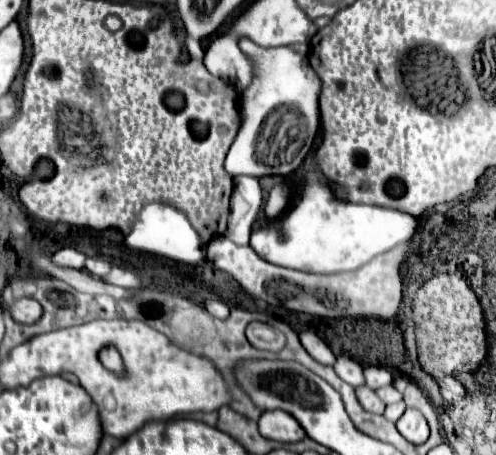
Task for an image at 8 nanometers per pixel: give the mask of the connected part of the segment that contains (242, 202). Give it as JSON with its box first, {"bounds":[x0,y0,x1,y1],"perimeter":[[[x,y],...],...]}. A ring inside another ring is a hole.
{"bounds":[225,177,263,245],"perimeter":[[[235,177],[235,187],[231,195],[231,215],[225,237],[237,245],[247,245],[251,235],[251,225],[261,209],[263,193],[255,177]]]}

